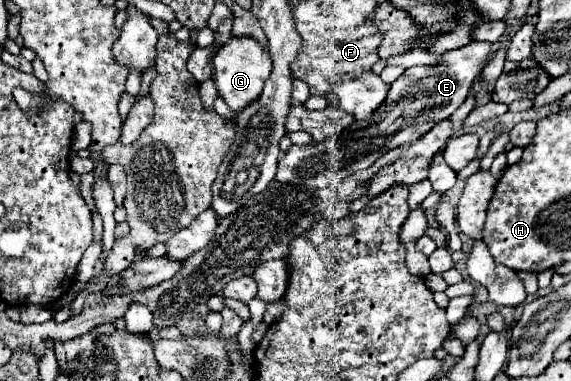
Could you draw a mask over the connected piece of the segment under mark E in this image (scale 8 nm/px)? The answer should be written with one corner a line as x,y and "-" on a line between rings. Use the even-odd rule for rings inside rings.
473,41
461,49
447,51
435,65
417,65
407,69
397,81
391,83
389,95
417,95
415,99
397,101
395,105
383,103
373,117
365,121
355,121
351,129
341,133
337,139
327,139
317,145
291,145
291,149
279,159
277,181
281,183
301,183
307,187
335,187
345,177
371,167
381,155
393,147
411,143
431,131
439,121
453,115
453,111
467,99
473,79
481,73
481,63
489,55
491,43

